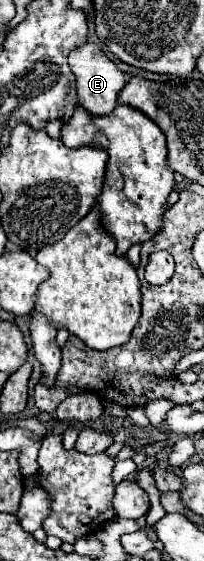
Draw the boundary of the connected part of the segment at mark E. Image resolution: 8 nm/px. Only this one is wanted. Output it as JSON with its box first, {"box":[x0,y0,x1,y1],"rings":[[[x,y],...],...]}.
{"box":[69,42,125,116],"rings":[[[87,42],[79,50],[71,52],[69,64],[71,64],[71,70],[75,74],[77,104],[81,108],[85,108],[91,116],[107,116],[107,114],[111,114],[113,108],[117,106],[117,96],[119,96],[121,88],[125,86],[125,74],[121,70],[117,70],[115,62],[109,60],[99,46]]]}

